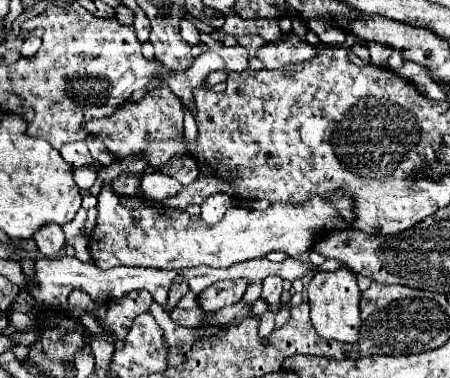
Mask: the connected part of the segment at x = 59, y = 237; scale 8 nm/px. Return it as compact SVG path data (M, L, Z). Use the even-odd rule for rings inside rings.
M44 226L38 234L34 234L34 240L46 258L56 258L58 252L66 246L66 238L60 226Z

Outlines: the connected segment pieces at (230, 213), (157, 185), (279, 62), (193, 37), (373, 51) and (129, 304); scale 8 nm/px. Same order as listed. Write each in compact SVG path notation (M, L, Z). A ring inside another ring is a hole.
M104 186L98 194L98 218L96 228L88 236L88 250L98 268L112 268L112 266L144 266L144 268L160 268L160 270L182 270L192 266L212 266L212 268L228 268L236 262L264 258L268 252L284 252L292 258L302 256L304 252L312 250L312 246L330 232L346 230L354 222L354 198L344 190L328 192L328 194L310 194L304 204L284 204L276 202L270 204L266 210L250 210L250 208L228 208L224 218L210 226L200 216L190 216L184 210L152 206L142 210L128 210L120 204L118 196Z
M148 172L142 177L141 190L148 198L162 202L180 190L180 182L162 172Z
M290 34L286 40L276 40L258 50L258 58L264 68L282 68L286 64L300 64L316 56L316 46Z
M184 18L184 20L180 22L180 32L182 32L184 42L188 42L190 46L194 46L194 44L200 42L200 34L198 34L196 26L192 24L192 20L186 20L186 18Z
M368 42L366 46L368 46L368 50L370 51L370 59L374 62L374 64L384 64L384 62L388 60L388 56L392 54L390 46L374 42Z
M146 290L128 292L122 298L118 298L116 302L108 304L108 314L106 314L104 324L108 328L112 328L116 332L116 336L122 340L128 334L134 318L142 312L150 312L150 304L152 304L150 292L146 292Z

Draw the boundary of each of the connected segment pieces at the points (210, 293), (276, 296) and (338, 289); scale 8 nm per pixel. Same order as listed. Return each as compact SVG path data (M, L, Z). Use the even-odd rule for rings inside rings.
M246 280L216 282L214 286L206 288L202 294L198 294L198 306L204 312L216 312L220 308L226 308L226 306L232 306L232 304L240 302L246 288L248 288Z
M270 276L264 280L264 288L262 288L262 294L260 298L268 304L268 310L272 312L278 312L282 308L282 302L280 302L280 294L282 294L282 278L278 276Z
M348 268L330 272L330 274L314 274L308 286L308 300L310 300L308 304L310 304L310 318L316 328L316 334L326 340L336 340L346 344L358 342L360 326L362 326L362 318L358 310L360 296L362 294L356 284L356 276Z

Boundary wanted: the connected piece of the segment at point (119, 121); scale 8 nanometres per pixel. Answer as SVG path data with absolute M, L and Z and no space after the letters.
M160 86L152 90L150 94L144 94L144 98L136 104L126 102L124 106L118 108L118 114L112 114L110 118L86 122L86 134L98 136L104 140L106 148L116 156L116 158L126 158L126 156L144 156L146 150L146 138L154 140L182 140L184 136L184 124L182 124L182 106L178 96L168 86Z

